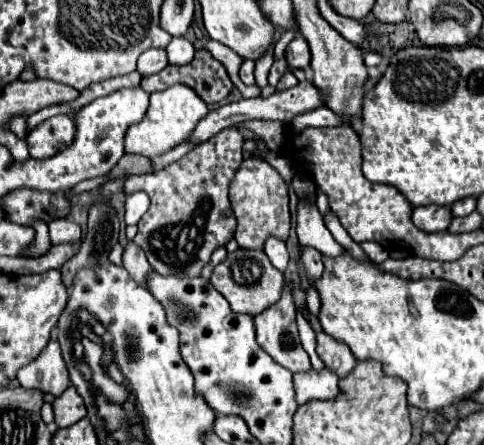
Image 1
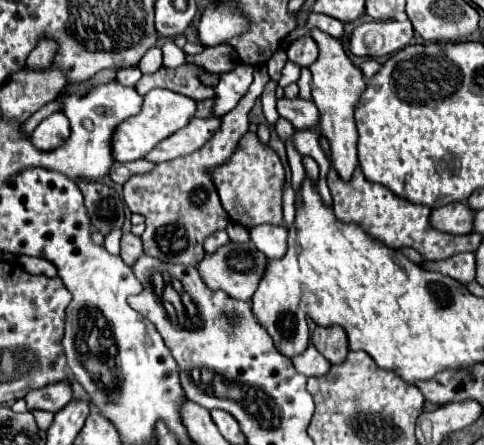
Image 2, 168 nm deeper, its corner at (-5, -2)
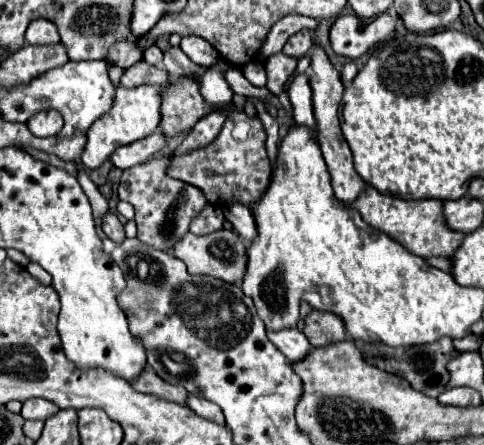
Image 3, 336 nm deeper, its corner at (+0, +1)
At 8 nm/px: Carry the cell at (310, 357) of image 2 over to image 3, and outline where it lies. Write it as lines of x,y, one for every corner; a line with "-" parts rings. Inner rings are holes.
290,328
290,330
280,330
280,332
268,332
268,338
272,340
272,344
276,344
276,348
288,358
288,362
302,362
308,352
312,350
308,338
298,330
298,328

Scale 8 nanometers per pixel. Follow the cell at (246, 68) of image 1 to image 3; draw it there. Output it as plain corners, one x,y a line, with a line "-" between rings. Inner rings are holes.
218,60
214,66
208,68
208,72
206,72
206,74
202,76
202,80
200,80
202,98
204,98
204,102
206,102
212,110
230,104
232,98
234,98
232,88
228,86
228,82
226,82
224,76
222,76
228,66
230,66
228,62

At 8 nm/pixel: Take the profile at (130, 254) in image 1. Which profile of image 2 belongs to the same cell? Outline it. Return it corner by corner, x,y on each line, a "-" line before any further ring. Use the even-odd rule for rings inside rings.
123,233
123,237
121,237
121,259
127,265
133,265
141,253
143,253
141,239
133,233

